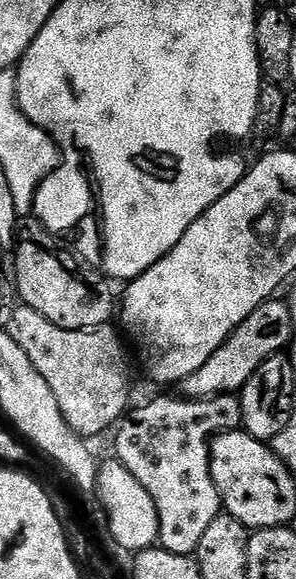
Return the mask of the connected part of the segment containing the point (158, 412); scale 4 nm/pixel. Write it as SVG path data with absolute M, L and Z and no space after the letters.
M238 394L215 395L211 399L151 399L144 407L130 412L118 424L115 435L114 458L118 459L141 485L145 485L145 493L153 497L153 505L157 505L159 514L159 542L169 553L194 556L201 545L201 536L205 529L213 525L213 521L221 514L219 490L213 485L211 476L211 440L221 431L234 431L242 424L243 414Z

